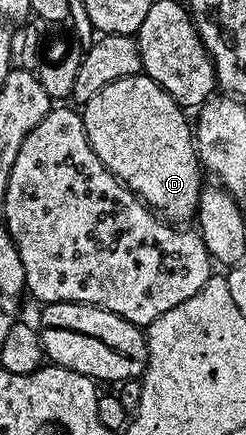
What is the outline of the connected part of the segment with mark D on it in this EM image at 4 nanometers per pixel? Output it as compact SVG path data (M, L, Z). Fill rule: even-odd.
M143 75L118 79L110 87L102 87L90 103L82 106L88 142L102 163L131 193L135 193L149 209L159 211L169 222L188 223L196 216L200 202L202 166L196 155L194 129L185 110L154 79Z

